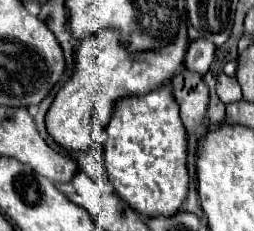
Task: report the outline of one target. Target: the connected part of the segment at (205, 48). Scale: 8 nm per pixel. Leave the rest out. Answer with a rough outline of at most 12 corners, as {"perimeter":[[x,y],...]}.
{"perimeter":[[202,38],[190,42],[186,70],[204,76],[216,46]]}

